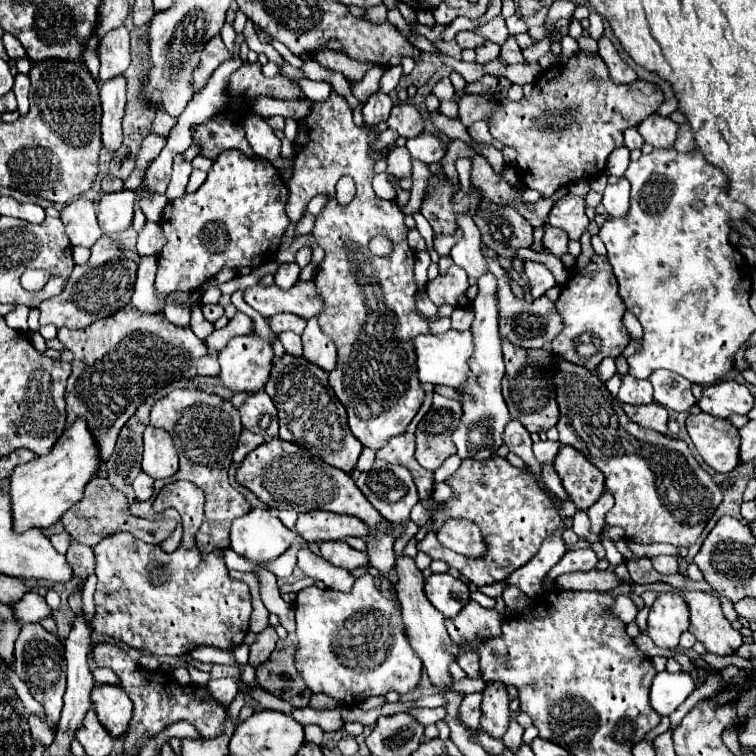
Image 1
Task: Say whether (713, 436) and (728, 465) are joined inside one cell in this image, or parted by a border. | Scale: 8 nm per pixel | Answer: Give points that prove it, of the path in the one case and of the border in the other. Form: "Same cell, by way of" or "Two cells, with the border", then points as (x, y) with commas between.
Same cell, by way of (728, 458)

